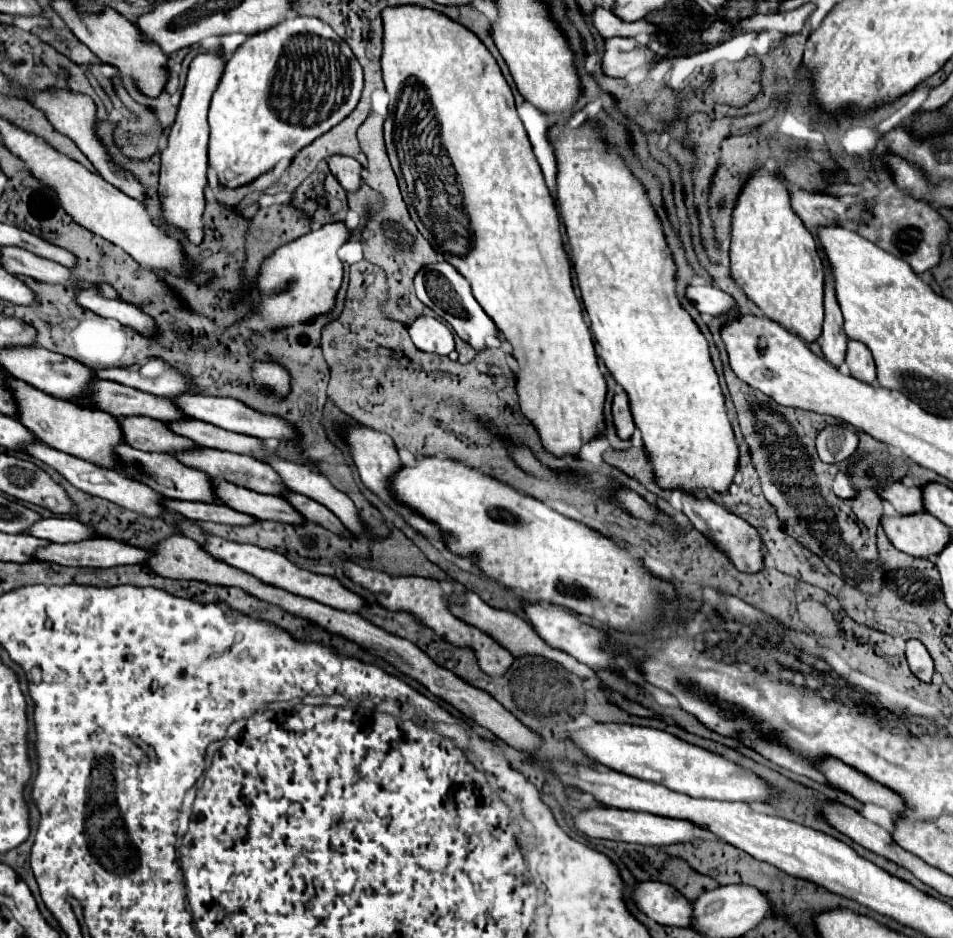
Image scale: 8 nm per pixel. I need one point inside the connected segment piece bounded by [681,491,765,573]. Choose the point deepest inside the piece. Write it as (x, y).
(729, 532)

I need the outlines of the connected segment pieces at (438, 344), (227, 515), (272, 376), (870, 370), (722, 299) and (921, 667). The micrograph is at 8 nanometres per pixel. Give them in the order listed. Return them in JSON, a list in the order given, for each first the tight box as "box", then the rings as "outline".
[{"box":[409,315,455,355],"outline":[[[427,315],[417,317],[409,327],[409,335],[415,347],[427,353],[449,355],[455,349],[453,333],[447,329],[447,325],[443,325],[435,317],[427,317]]]},{"box":[167,501,259,525],"outline":[[[167,501],[169,509],[185,515],[187,519],[195,521],[215,521],[225,525],[249,525],[257,523],[259,519],[253,519],[251,515],[241,515],[239,511],[233,511],[231,507],[225,507],[221,503],[199,503],[199,501]]]},{"box":[255,363,289,395],"outline":[[[255,363],[255,379],[261,387],[277,391],[277,395],[285,395],[289,391],[289,375],[277,363]]]},{"box":[845,339,875,383],"outline":[[[849,339],[847,345],[847,357],[845,357],[849,373],[865,383],[875,383],[875,363],[871,357],[869,347],[857,339]]]},{"box":[687,285,737,315],"outline":[[[713,285],[687,287],[687,297],[701,313],[705,311],[709,315],[729,315],[737,311],[737,301]]]},{"box":[905,639,933,683],"outline":[[[909,639],[907,647],[905,647],[905,655],[907,655],[913,675],[919,677],[921,681],[929,683],[931,675],[933,675],[933,659],[931,659],[929,651],[925,649],[925,645],[921,645],[919,639]]]}]

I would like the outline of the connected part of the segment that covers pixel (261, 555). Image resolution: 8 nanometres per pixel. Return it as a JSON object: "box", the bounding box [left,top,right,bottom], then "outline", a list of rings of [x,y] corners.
{"box":[175,523,367,613],"outline":[[[175,523],[175,527],[181,531],[181,535],[185,537],[191,537],[195,539],[205,551],[209,551],[215,559],[221,559],[225,561],[227,565],[235,567],[235,569],[241,569],[241,571],[247,571],[255,577],[259,577],[261,581],[269,583],[269,585],[275,585],[275,587],[281,587],[281,589],[287,589],[295,595],[305,595],[305,597],[311,597],[327,607],[333,607],[333,609],[341,609],[341,611],[353,611],[353,613],[359,613],[361,609],[367,607],[367,601],[349,591],[337,577],[331,577],[331,575],[317,575],[317,573],[311,573],[311,571],[305,571],[301,567],[297,567],[295,563],[289,563],[289,559],[285,559],[285,555],[277,555],[277,551],[269,551],[269,549],[261,549],[257,545],[245,545],[245,543],[233,543],[233,541],[225,541],[221,537],[215,537],[215,535],[207,535],[203,533],[199,527],[191,525],[191,523]]]}

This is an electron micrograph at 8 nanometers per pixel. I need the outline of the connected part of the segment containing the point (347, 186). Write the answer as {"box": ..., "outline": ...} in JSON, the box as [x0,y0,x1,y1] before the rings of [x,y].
{"box":[327,155,361,193],"outline":[[[339,155],[339,157],[329,157],[327,159],[329,163],[329,169],[331,173],[335,175],[335,179],[341,183],[341,187],[347,191],[347,193],[355,193],[359,187],[361,187],[361,163],[355,161],[353,157],[345,157],[345,155]]]}

